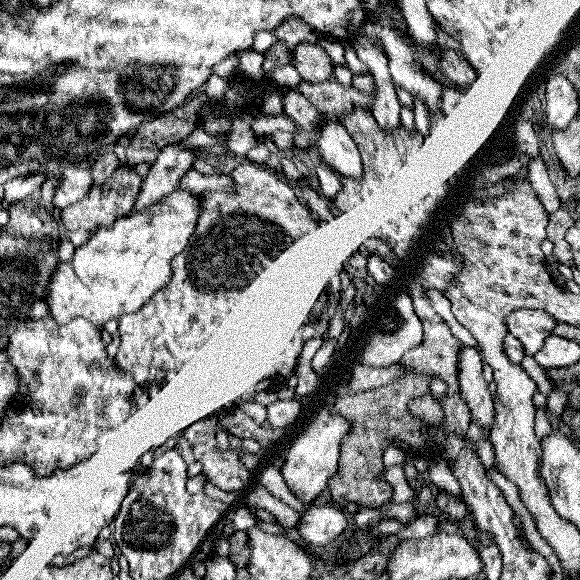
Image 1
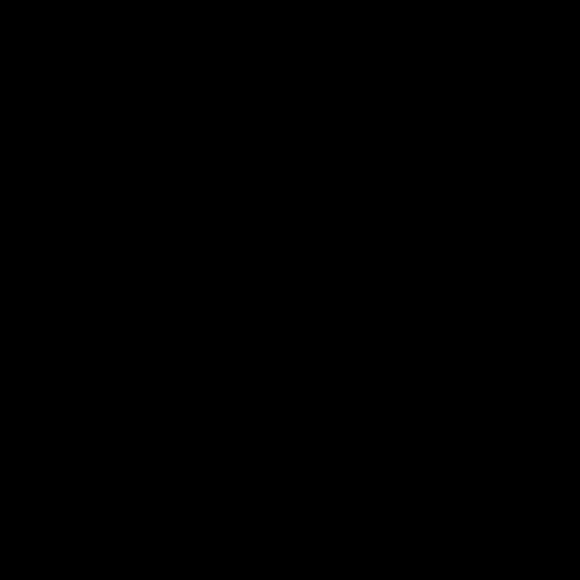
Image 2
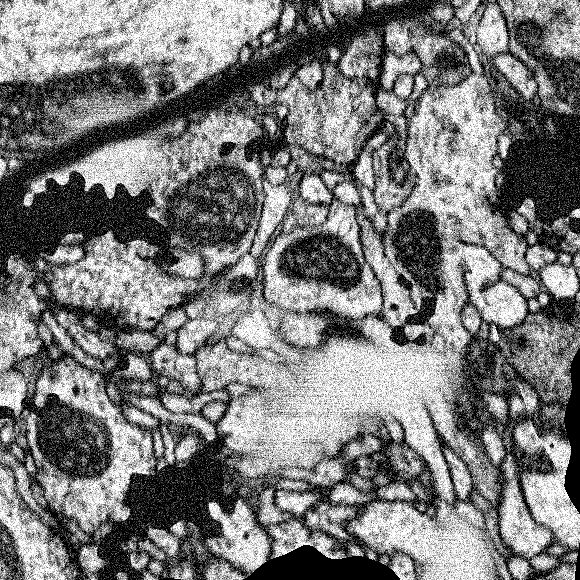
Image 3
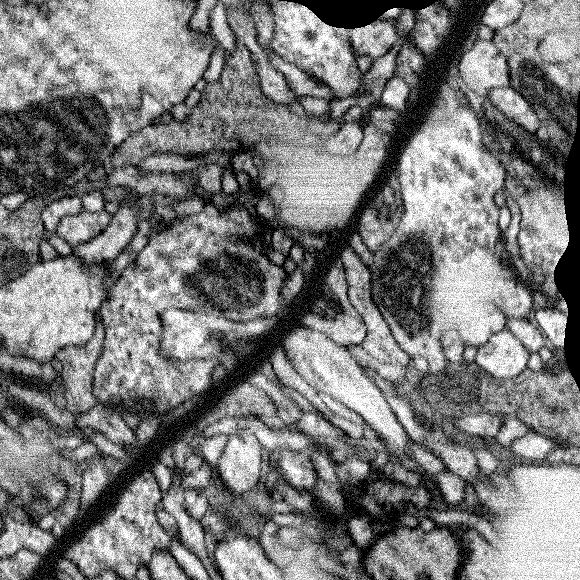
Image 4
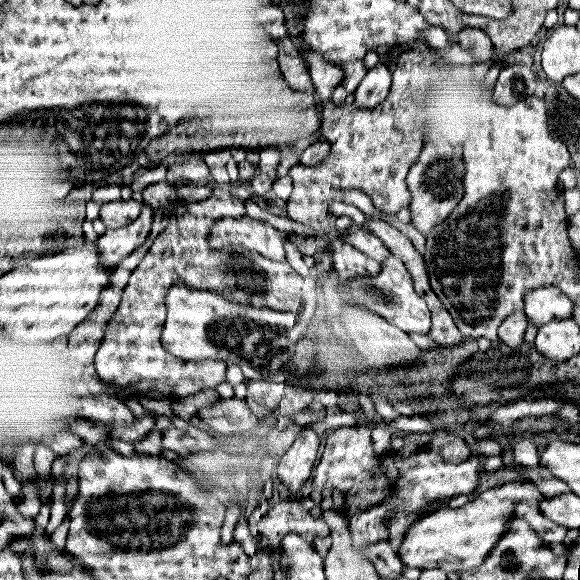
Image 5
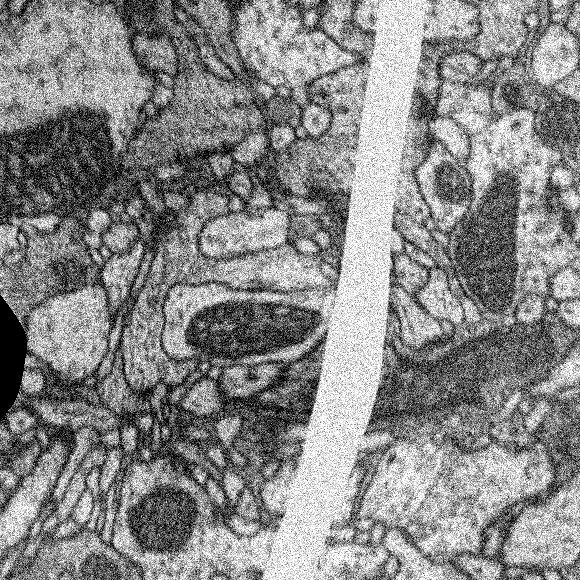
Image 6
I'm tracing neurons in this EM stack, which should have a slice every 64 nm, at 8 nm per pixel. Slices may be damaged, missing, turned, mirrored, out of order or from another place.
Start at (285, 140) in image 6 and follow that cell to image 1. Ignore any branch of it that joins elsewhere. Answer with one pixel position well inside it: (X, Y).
(341, 152)

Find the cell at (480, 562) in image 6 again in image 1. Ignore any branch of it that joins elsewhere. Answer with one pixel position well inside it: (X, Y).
(367, 568)

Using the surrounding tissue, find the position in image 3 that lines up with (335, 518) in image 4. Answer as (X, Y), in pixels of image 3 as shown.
(340, 481)

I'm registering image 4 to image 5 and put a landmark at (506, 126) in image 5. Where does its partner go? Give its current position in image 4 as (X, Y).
(430, 140)

